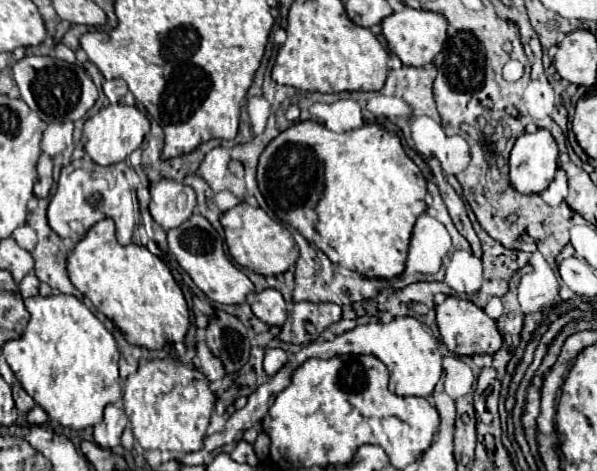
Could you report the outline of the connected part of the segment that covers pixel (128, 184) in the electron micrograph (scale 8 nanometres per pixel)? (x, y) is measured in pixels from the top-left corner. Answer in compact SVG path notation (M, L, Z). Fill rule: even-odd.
M118 164L116 166L116 182L114 186L108 184L106 178L92 178L88 170L76 168L72 172L62 170L56 194L50 200L48 206L48 224L50 228L62 238L72 244L80 242L86 232L100 220L112 218L116 224L116 236L122 246L128 246L134 234L134 228L140 224L140 210L136 200L136 186L140 178L132 166Z

